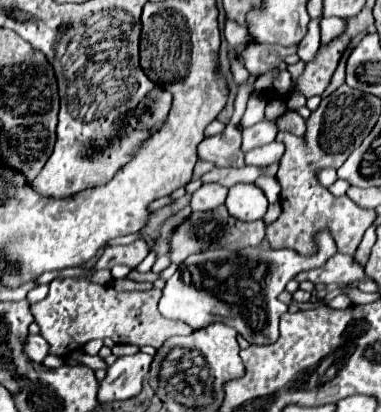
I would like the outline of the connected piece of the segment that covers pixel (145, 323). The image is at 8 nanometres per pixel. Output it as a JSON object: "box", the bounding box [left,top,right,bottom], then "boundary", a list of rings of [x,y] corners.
{"box":[31,278,193,356],"boundary":[[[57,278],[49,284],[49,296],[31,306],[35,322],[41,326],[41,336],[49,342],[51,354],[67,356],[69,352],[85,346],[93,338],[113,338],[117,344],[137,344],[159,348],[167,338],[177,334],[191,334],[193,328],[185,322],[167,320],[159,314],[157,302],[162,291],[118,292],[111,286],[91,284],[87,280]]]}

